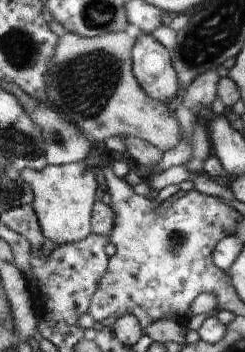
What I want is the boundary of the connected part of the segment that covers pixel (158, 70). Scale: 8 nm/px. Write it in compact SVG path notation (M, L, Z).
M137 32L136 37L133 50L134 76L147 96L167 105L179 90L171 56L151 33Z

